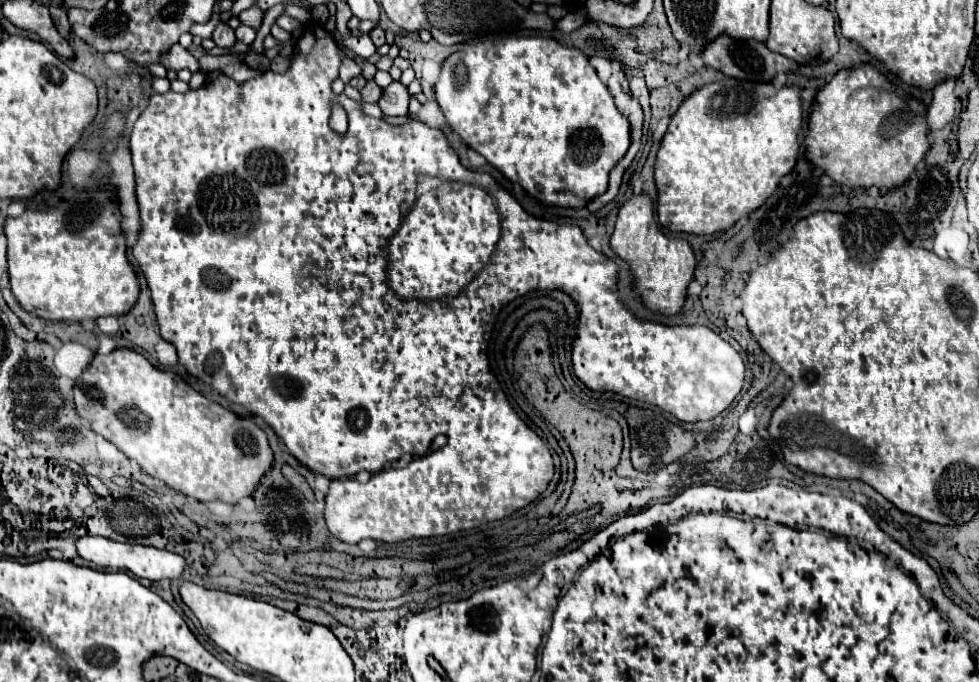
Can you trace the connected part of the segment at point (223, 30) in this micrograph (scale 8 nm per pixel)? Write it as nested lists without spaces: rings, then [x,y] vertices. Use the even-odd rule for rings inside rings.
[[[220,22],[212,34],[212,39],[216,46],[220,48],[230,48],[236,42],[234,30],[227,23]]]

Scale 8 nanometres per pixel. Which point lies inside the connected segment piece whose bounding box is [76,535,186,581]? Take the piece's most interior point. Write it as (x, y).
(145, 562)

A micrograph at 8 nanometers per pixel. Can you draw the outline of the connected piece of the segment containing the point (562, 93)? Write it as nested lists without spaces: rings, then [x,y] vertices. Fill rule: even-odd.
[[[508,34],[503,37],[491,35],[489,38],[478,37],[464,45],[460,51],[452,53],[444,63],[442,63],[442,71],[440,71],[440,79],[434,85],[434,93],[436,93],[436,101],[450,125],[450,129],[462,137],[462,141],[478,151],[490,165],[494,165],[496,169],[500,169],[510,181],[518,183],[528,195],[532,195],[534,199],[546,203],[546,205],[558,205],[558,207],[584,207],[586,203],[590,203],[594,197],[600,197],[606,187],[608,187],[608,173],[610,169],[626,155],[628,147],[630,147],[630,127],[626,117],[618,111],[618,107],[614,105],[614,99],[608,91],[608,87],[600,81],[600,77],[596,75],[594,67],[588,63],[588,57],[574,47],[562,45],[556,39],[550,37],[538,37],[538,35],[516,35]]]

